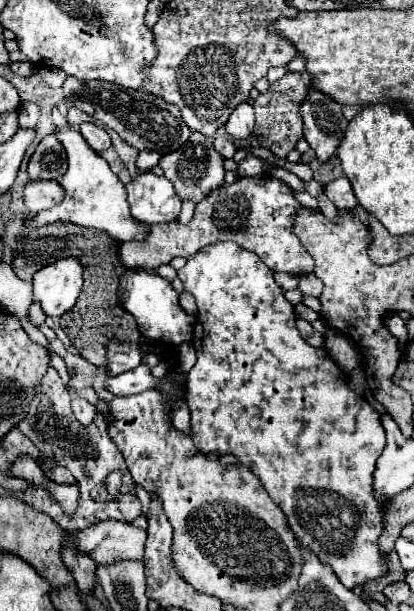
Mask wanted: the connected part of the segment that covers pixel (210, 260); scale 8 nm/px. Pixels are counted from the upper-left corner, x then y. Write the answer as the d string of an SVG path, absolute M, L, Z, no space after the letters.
M217 242L213 246L205 246L203 250L199 250L195 256L187 260L185 268L179 270L179 278L185 290L191 292L197 302L197 322L193 330L193 346L197 350L197 364L187 374L187 392L185 392L185 402L191 410L191 428L193 428L195 446L203 454L209 454L209 452L215 452L221 456L233 454L243 466L247 466L261 480L271 500L283 510L287 518L287 526L295 534L297 542L303 546L309 546L323 564L329 564L343 586L353 588L357 584L365 584L367 580L381 578L387 570L385 570L385 560L379 552L377 538L383 530L381 520L383 520L387 504L375 502L373 488L371 488L375 460L385 448L385 430L383 430L383 424L379 422L379 412L375 412L363 396L349 390L349 386L345 384L343 372L337 368L331 356L325 356L327 354L325 348L313 348L301 338L299 330L295 328L297 318L293 312L293 304L283 296L283 290L273 280L273 272L267 266L263 266L263 262L253 252L241 250L239 246L235 246L235 242Z

